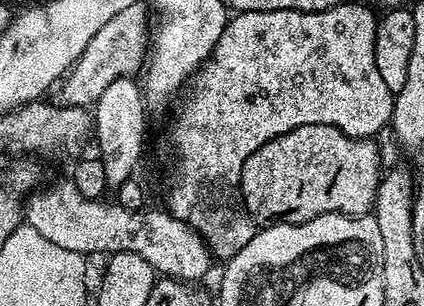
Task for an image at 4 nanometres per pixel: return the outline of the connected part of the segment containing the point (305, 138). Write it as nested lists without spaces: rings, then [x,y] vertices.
[[[325,124],[298,126],[266,142],[242,166],[240,193],[257,225],[305,224],[319,216],[340,212],[362,216],[373,211],[382,167],[377,141],[348,136]]]

